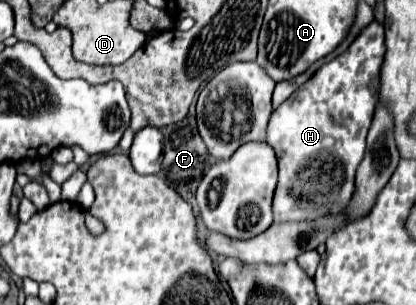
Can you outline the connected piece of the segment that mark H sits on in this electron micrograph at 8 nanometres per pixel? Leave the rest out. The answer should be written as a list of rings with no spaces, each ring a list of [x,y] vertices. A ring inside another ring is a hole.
[[[373,21],[345,53],[321,65],[307,83],[273,111],[267,143],[279,159],[279,183],[273,197],[277,223],[337,215],[349,203],[355,189],[355,169],[361,163],[365,137],[377,105],[383,51],[383,25]],[[327,111],[337,111],[337,121]]]

